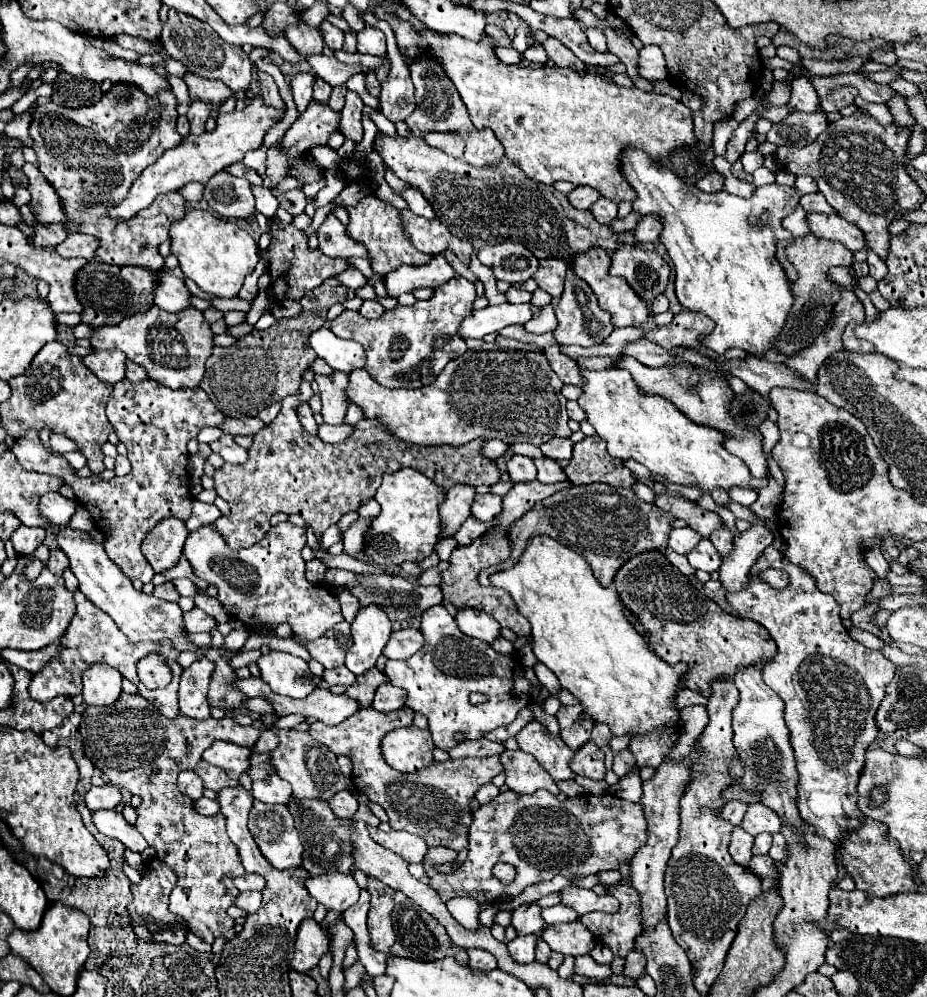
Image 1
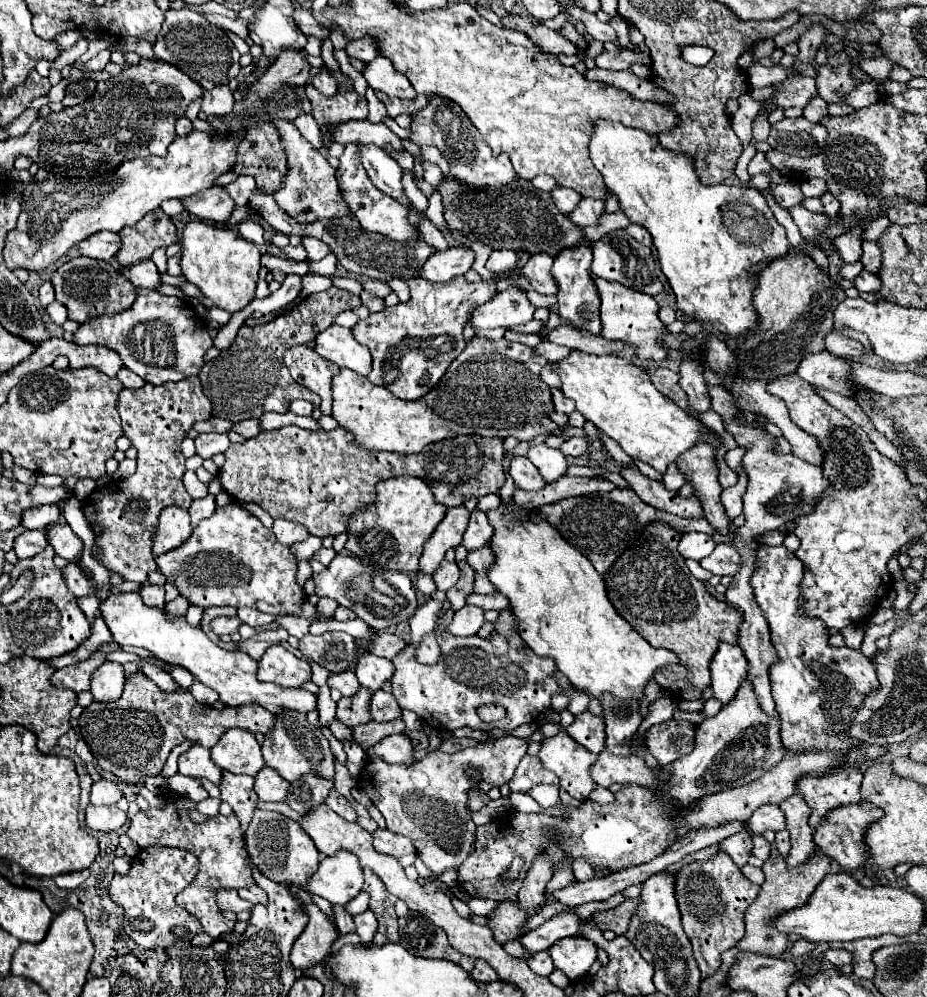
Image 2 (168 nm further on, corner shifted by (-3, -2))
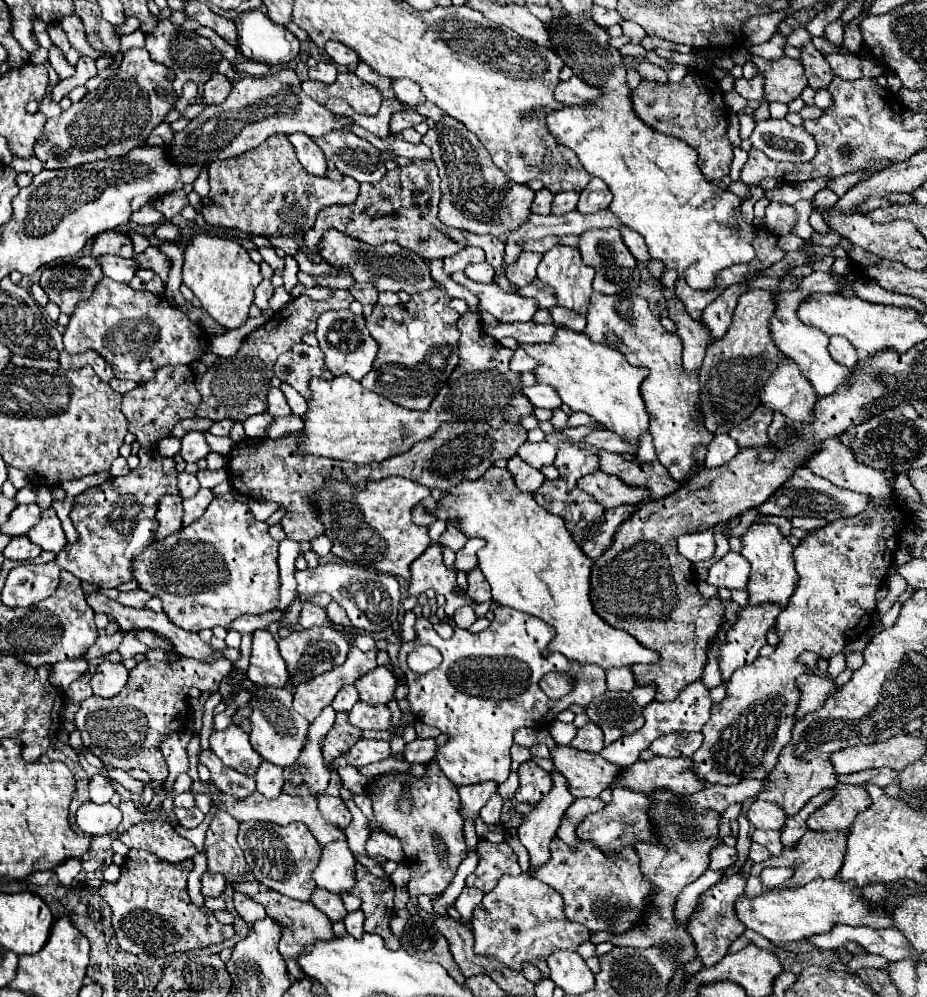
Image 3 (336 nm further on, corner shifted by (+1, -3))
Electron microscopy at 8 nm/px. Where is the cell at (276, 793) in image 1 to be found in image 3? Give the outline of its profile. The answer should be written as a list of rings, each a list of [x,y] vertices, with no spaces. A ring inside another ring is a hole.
[[[262,761],[262,765],[256,769],[256,789],[266,795],[268,799],[274,799],[274,795],[282,793],[282,767],[276,767],[274,763]]]

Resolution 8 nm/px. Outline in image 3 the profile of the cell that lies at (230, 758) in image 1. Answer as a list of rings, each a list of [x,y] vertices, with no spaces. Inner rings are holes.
[[[230,725],[224,731],[214,731],[210,735],[210,749],[226,767],[232,767],[244,775],[254,775],[262,763],[262,757],[252,749],[248,735],[238,725]]]

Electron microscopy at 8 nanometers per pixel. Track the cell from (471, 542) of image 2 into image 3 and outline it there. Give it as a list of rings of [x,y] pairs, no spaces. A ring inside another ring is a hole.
[[[468,539],[468,543],[464,545],[464,549],[460,549],[456,553],[456,561],[454,561],[454,569],[456,571],[464,571],[470,573],[472,569],[478,567],[478,549],[482,547],[482,539]]]

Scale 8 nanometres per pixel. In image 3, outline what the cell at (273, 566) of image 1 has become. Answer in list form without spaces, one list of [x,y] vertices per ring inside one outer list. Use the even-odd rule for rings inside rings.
[[[214,499],[204,515],[190,523],[188,527],[172,533],[164,539],[154,539],[146,551],[142,551],[132,561],[132,579],[138,587],[152,597],[162,601],[162,611],[166,617],[182,627],[184,631],[202,631],[224,627],[230,629],[230,623],[240,615],[262,615],[278,607],[278,541],[268,533],[268,523],[256,521],[250,507],[240,501]]]

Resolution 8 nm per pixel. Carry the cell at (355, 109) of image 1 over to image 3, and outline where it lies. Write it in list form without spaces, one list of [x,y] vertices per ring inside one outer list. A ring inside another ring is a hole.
[[[272,135],[262,145],[226,161],[214,161],[208,165],[210,171],[210,201],[212,205],[206,205],[202,209],[202,219],[208,225],[214,227],[232,227],[238,231],[244,231],[248,235],[280,235],[288,237],[294,233],[304,233],[314,227],[316,215],[320,209],[332,205],[332,203],[354,203],[358,195],[358,183],[350,177],[346,177],[342,183],[334,183],[330,179],[318,179],[310,177],[304,167],[298,163],[294,155],[294,147],[290,147],[290,141],[286,135]]]

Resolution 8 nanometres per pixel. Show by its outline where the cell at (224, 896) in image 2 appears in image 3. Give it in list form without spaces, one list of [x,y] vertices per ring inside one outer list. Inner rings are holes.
[[[206,871],[202,875],[202,895],[208,895],[208,897],[220,897],[222,891],[224,891],[224,877],[222,875],[212,875],[210,871]]]

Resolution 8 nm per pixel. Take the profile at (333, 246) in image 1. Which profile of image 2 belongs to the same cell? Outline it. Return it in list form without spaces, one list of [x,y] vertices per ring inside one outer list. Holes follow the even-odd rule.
[[[304,238],[302,240],[302,246],[306,248],[308,252],[308,260],[322,260],[326,254],[332,252],[330,246],[326,246],[322,240],[318,238]]]

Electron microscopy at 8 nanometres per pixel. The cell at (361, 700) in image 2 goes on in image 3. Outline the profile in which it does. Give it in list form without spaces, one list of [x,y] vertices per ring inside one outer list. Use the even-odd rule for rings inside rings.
[[[336,713],[336,723],[330,729],[330,735],[326,735],[326,743],[324,743],[324,763],[332,763],[334,759],[338,759],[340,755],[348,753],[350,747],[360,739],[362,731],[358,731],[358,727],[352,727],[346,719],[346,713]]]

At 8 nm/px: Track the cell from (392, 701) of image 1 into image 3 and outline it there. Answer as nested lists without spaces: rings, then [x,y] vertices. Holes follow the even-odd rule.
[[[360,701],[348,713],[348,721],[362,731],[390,729],[390,709],[388,707],[366,707],[366,703]]]

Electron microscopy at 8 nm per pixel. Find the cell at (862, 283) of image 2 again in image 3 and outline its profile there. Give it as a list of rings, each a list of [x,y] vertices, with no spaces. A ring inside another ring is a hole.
[[[814,271],[812,275],[804,277],[798,287],[794,291],[784,291],[780,295],[774,297],[774,313],[770,317],[770,333],[772,333],[772,339],[776,343],[776,347],[792,357],[798,365],[800,365],[800,371],[804,373],[804,377],[814,385],[816,393],[820,397],[826,397],[826,395],[832,395],[852,373],[852,369],[848,367],[842,367],[834,361],[830,361],[830,353],[826,351],[828,347],[828,339],[822,337],[822,331],[816,329],[816,327],[808,327],[804,325],[796,315],[794,311],[798,309],[798,303],[802,303],[806,297],[818,293],[820,289],[830,289],[830,293],[836,293],[838,291],[838,285],[836,281],[830,277],[830,273],[822,273],[822,271]]]

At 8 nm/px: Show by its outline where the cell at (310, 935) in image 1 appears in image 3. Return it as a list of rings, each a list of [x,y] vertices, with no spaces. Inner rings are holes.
[[[260,889],[260,893],[250,895],[254,901],[258,901],[260,905],[264,905],[268,917],[272,917],[274,923],[278,923],[282,927],[282,935],[280,935],[280,943],[278,943],[278,951],[282,953],[282,957],[298,957],[302,953],[302,949],[310,947],[310,943],[318,941],[318,939],[332,939],[332,923],[330,919],[318,909],[314,907],[312,901],[294,901],[278,891],[270,891],[270,889]]]

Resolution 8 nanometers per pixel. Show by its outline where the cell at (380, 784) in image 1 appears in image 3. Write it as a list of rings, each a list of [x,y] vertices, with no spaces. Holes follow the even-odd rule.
[[[432,761],[426,767],[426,777],[412,777],[412,787],[408,791],[402,789],[402,781],[394,773],[380,775],[372,785],[368,785],[366,793],[372,799],[374,821],[370,823],[372,831],[386,831],[400,839],[406,859],[410,865],[410,895],[440,895],[452,883],[458,865],[466,859],[468,851],[464,845],[464,819],[460,817],[460,798],[458,787],[442,775],[440,767]],[[398,795],[414,795],[414,803],[418,803],[414,815],[402,815],[396,807]]]

